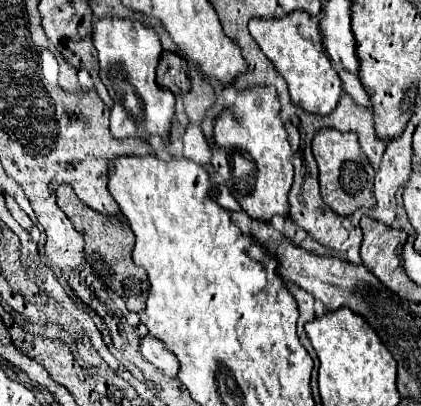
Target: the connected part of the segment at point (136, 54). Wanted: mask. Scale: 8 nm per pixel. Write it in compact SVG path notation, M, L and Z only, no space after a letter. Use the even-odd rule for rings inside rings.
M101 18L93 24L93 44L99 52L101 80L115 100L111 110L111 134L115 138L143 138L145 142L149 142L151 136L159 136L163 144L167 144L175 122L175 96L155 84L155 68L163 52L155 32L141 22ZM139 106L143 110L141 122Z

